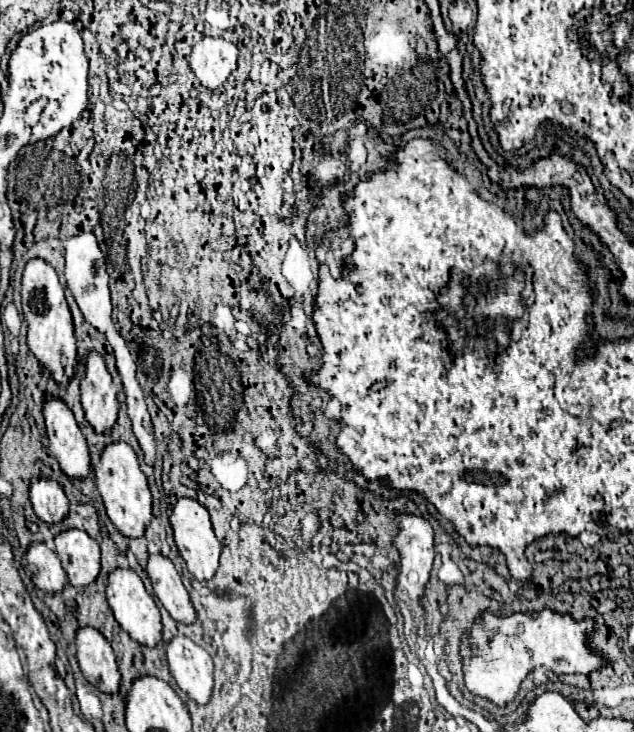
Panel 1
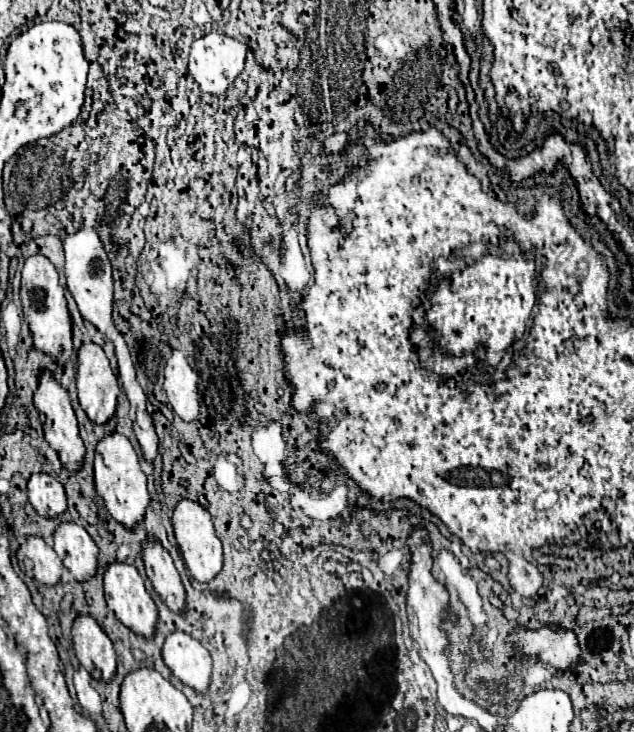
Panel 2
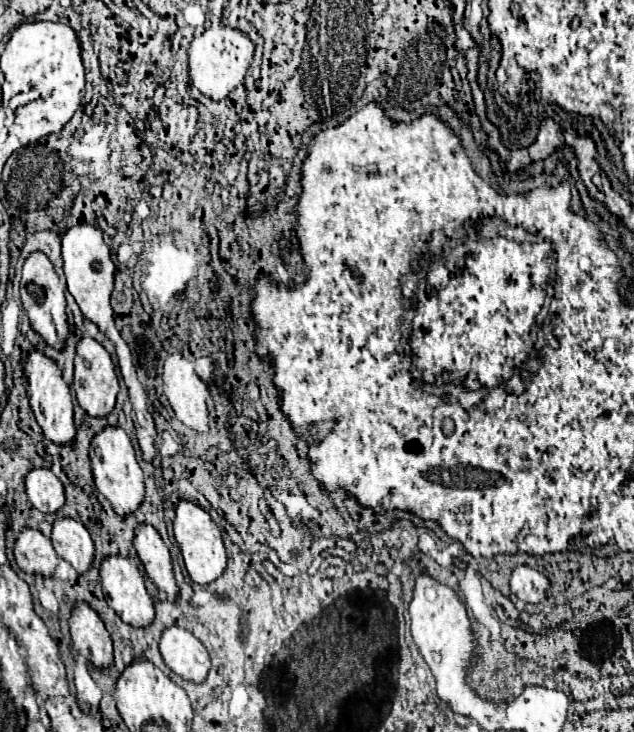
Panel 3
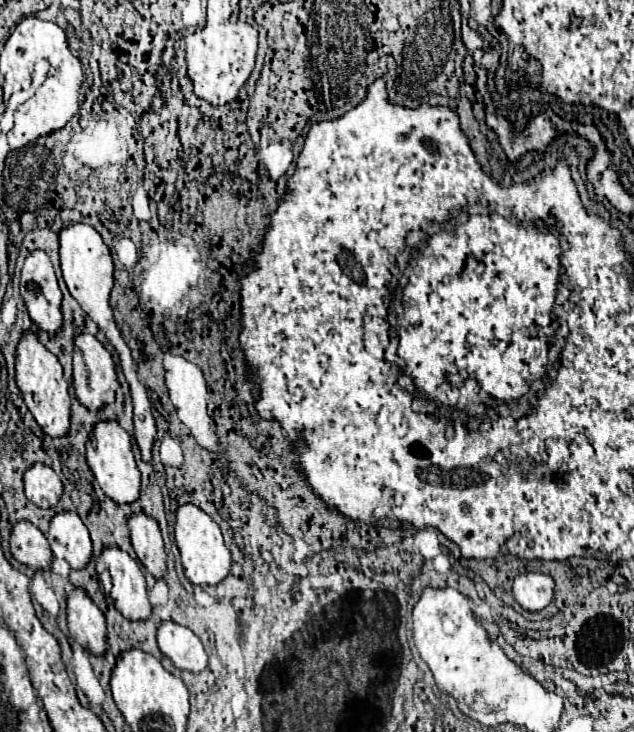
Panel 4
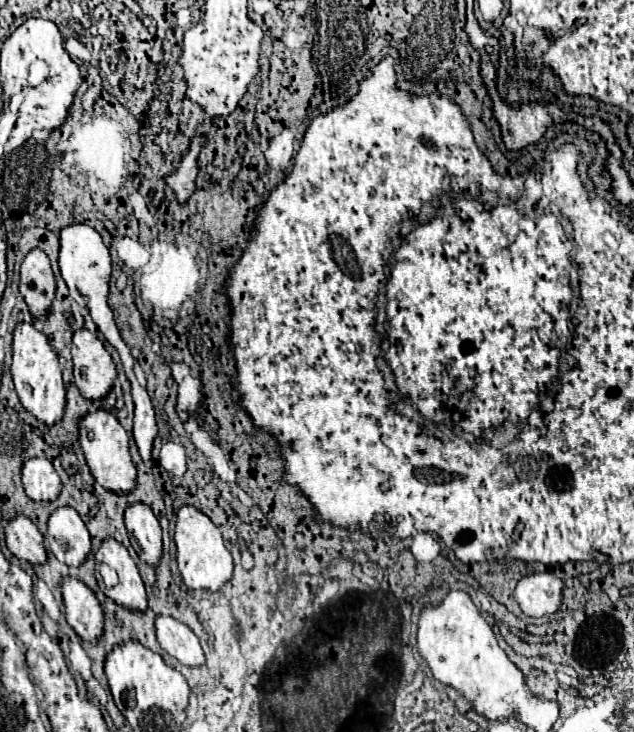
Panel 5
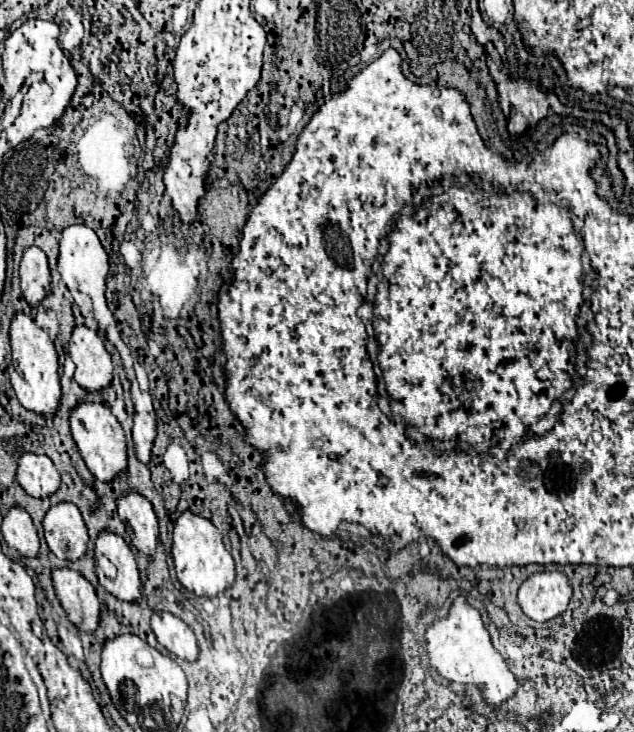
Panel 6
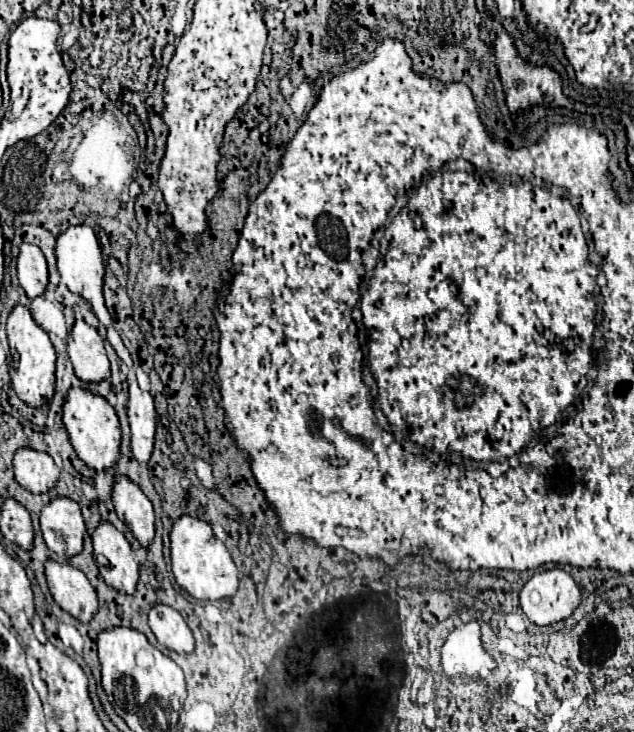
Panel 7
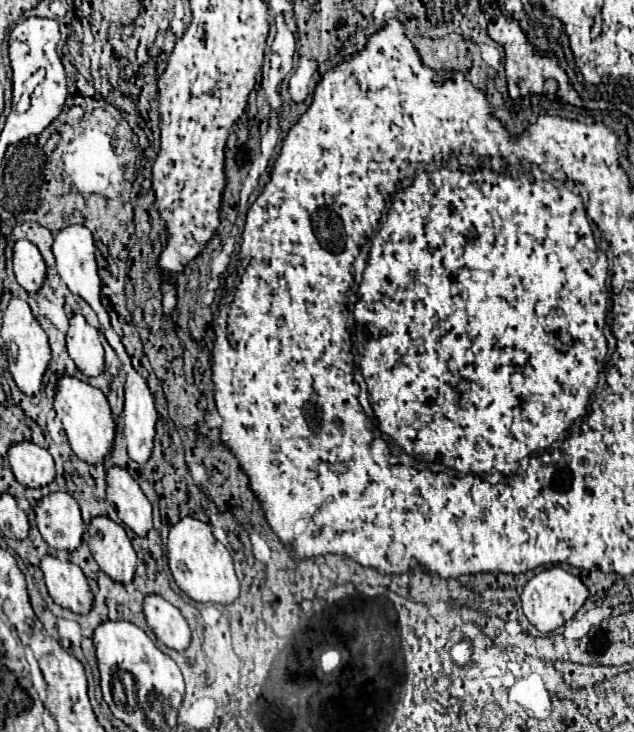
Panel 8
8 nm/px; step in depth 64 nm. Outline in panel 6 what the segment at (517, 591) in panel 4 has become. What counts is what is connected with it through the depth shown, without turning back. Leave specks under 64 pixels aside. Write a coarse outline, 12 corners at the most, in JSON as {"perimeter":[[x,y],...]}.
{"perimeter":[[560,572],[532,574],[518,588],[522,612],[546,622],[568,608]]}

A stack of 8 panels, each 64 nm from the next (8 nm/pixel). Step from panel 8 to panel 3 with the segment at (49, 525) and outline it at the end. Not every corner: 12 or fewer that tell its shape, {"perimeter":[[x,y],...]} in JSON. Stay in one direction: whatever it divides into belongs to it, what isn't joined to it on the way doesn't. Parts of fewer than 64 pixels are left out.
{"perimeter":[[54,522],[52,544],[78,574],[90,570],[94,542],[82,522]]}

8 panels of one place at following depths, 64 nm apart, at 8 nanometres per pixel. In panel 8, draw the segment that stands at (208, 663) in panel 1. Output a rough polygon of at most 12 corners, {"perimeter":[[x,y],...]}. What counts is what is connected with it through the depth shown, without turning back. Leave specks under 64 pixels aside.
{"perimeter":[[146,596],[144,614],[158,642],[190,646],[190,628],[176,606]]}

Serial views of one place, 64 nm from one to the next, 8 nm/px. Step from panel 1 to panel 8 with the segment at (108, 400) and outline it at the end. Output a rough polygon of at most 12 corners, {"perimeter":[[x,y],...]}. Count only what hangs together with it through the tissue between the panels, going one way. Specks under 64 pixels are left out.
{"perimeter":[[84,316],[70,318],[68,354],[84,376],[104,372],[98,330]]}

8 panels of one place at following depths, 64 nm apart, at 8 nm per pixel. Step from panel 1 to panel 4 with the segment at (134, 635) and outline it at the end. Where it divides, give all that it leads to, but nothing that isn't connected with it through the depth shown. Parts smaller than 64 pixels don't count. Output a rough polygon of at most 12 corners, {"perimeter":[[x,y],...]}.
{"perimeter":[[106,548],[96,564],[110,572],[112,604],[128,620],[152,614],[144,574],[118,548]]}

